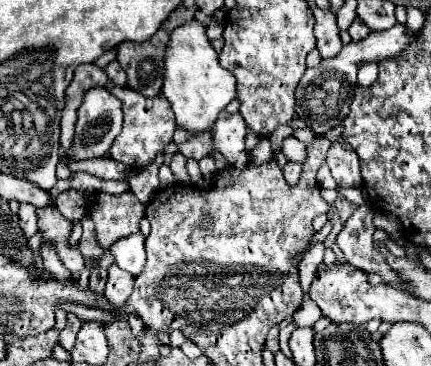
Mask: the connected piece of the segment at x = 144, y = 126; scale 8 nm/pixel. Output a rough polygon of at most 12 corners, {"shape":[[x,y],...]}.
{"shape":[[114,85],[124,127],[112,159],[142,169],[172,141],[164,95]]}

